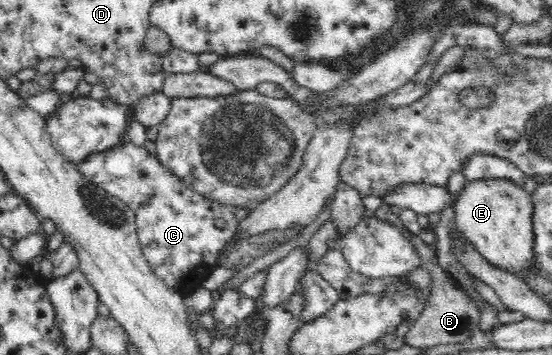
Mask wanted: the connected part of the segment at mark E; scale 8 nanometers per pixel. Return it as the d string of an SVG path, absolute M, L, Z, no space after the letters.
M478 179L478 181L466 182L455 199L454 209L458 232L485 261L518 278L521 278L522 273L531 273L536 269L536 235L531 194L507 179Z

